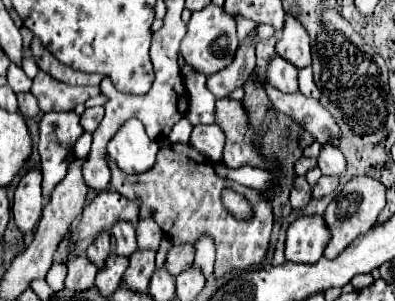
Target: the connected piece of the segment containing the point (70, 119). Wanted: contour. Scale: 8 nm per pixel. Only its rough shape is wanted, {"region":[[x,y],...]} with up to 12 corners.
{"region":[[45,113],[39,121],[43,203],[67,175],[79,115]]}

